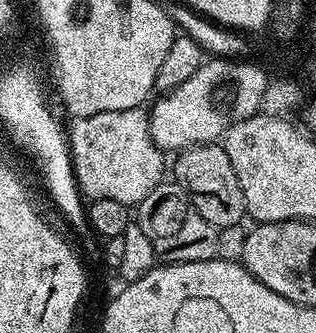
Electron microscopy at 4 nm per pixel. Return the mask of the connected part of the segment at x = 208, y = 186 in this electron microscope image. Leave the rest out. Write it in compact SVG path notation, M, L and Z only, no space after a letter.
M220 143L196 144L193 148L184 149L176 160L177 165L171 168L171 172L177 175L174 176L176 183L192 195L195 210L199 210L199 214L203 214L214 228L220 230L246 219L243 190L235 178L235 170L231 170L231 158L227 158Z

